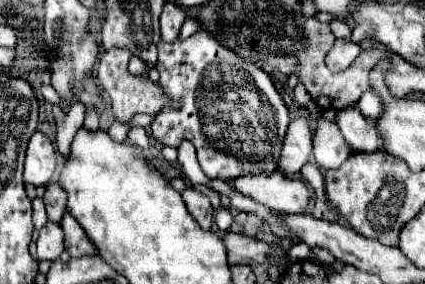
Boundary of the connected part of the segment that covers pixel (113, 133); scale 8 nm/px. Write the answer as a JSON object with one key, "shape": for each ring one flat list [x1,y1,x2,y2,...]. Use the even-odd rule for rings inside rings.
{"shape":[[113,122,113,124,109,126,107,134,109,134,111,140,115,140,115,142,125,142,125,134,129,132,129,128,131,128,131,126,125,126,125,124,119,124,119,122]]}

